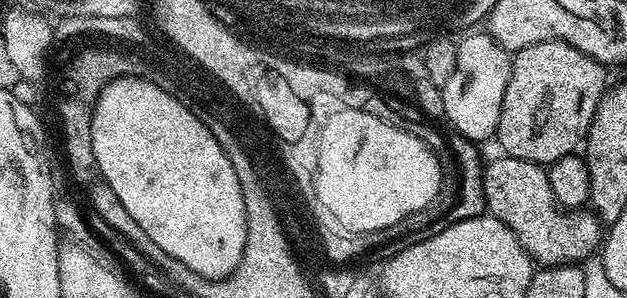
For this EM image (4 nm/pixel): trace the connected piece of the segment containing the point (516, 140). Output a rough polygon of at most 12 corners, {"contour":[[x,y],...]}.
{"contour":[[561,42],[514,53],[497,141],[550,166],[584,143],[608,69]]}

